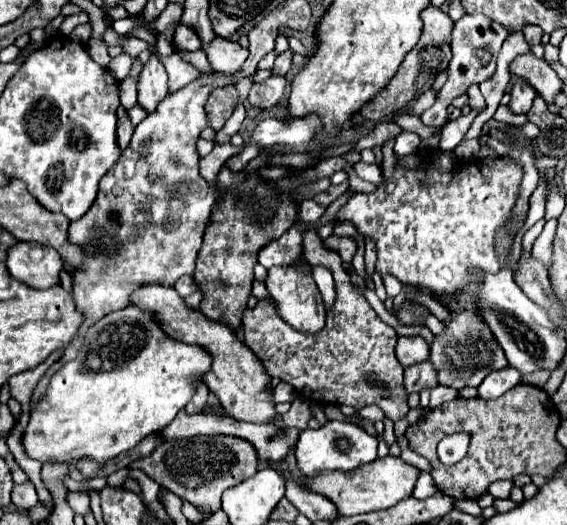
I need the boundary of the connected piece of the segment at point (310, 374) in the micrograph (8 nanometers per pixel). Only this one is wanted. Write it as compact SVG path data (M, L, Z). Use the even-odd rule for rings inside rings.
M305 231L303 247L313 249L313 255L317 255L315 261L329 261L329 269L333 271L337 299L333 307L327 311L325 327L317 335L305 335L297 331L295 327L289 327L289 323L285 323L281 315L277 315L277 305L273 303L271 297L261 299L253 309L247 309L243 313L247 347L257 355L257 359L263 363L265 371L271 377L277 377L279 381L289 383L297 391L297 395L303 399L311 399L315 403L335 403L335 405L345 403L345 405L355 407L357 411L361 411L365 405L377 405L383 409L387 419L391 421L405 419L409 413L409 405L407 405L407 391L403 385L403 367L401 363L397 363L397 357L395 357L395 343L397 343L395 329L383 323L379 315L373 311L373 307L367 303L367 299L357 293L349 275L341 267L341 257L329 247L325 247L317 233Z

